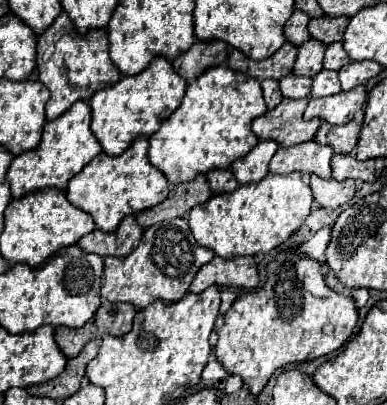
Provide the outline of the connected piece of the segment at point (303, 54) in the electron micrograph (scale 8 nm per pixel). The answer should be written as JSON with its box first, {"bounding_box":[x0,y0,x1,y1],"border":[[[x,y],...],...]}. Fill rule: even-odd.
{"bounding_box":[293,40,325,76],"border":[[[307,40],[303,46],[299,46],[299,54],[295,60],[293,74],[297,76],[315,76],[323,68],[323,56],[325,56],[325,44],[319,40]]]}

